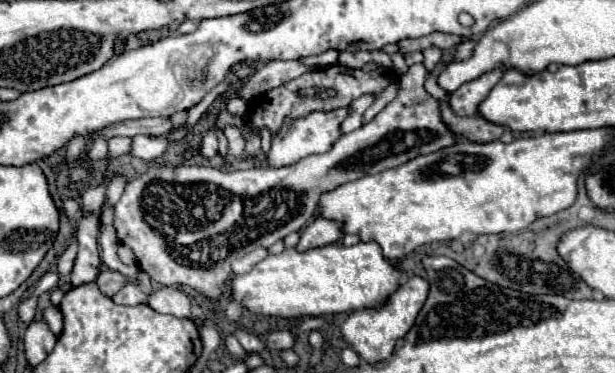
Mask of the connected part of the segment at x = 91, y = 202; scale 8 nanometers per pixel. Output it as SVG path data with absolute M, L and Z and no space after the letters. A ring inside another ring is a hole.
M107 172L101 180L101 184L97 186L89 186L83 196L81 196L81 204L83 204L83 212L97 212L105 200L105 190L107 190Z

